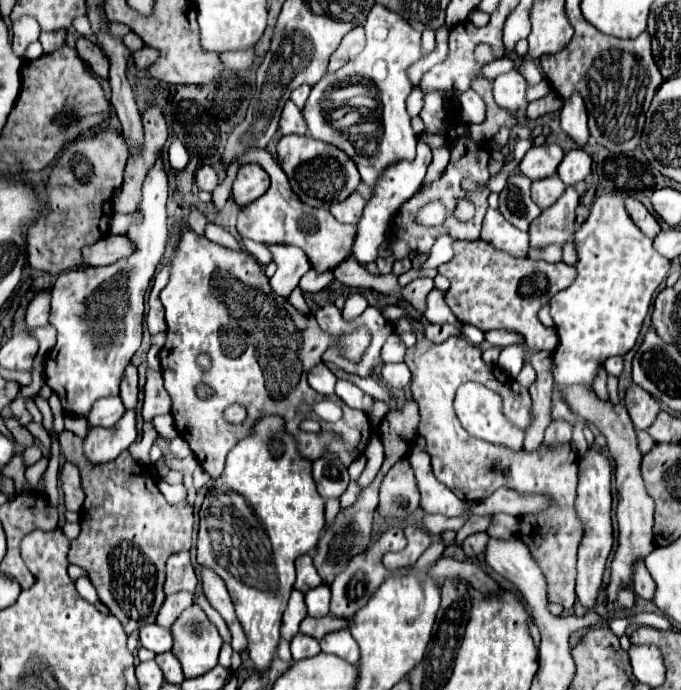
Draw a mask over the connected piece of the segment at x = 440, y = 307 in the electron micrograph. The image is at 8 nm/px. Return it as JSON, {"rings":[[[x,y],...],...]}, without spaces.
{"rings":[[[432,289],[428,295],[428,307],[424,311],[424,317],[432,323],[452,323],[456,325],[456,315],[450,311],[450,307],[444,301],[444,293],[440,289]]]}

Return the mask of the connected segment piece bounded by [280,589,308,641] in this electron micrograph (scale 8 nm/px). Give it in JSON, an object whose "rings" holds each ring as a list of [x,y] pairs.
{"rings":[[[292,591],[288,607],[284,611],[284,619],[282,619],[282,627],[280,627],[280,635],[286,641],[292,641],[292,637],[298,633],[298,627],[302,623],[302,619],[306,617],[306,603],[304,603],[304,593],[300,591]]]}

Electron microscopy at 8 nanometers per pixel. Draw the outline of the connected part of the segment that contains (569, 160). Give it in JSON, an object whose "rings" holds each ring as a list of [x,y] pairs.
{"rings":[[[572,149],[568,155],[564,155],[560,167],[558,167],[558,177],[566,185],[576,185],[578,181],[584,181],[590,175],[592,169],[592,159],[584,149]]]}

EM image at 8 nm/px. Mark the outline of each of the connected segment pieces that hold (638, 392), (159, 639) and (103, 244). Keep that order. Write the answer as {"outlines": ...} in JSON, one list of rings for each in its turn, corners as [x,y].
{"outlines":[[[[632,385],[626,391],[624,405],[626,405],[636,429],[648,429],[660,411],[658,401],[638,385]]],[[[146,625],[140,629],[140,645],[154,653],[166,653],[172,649],[172,635],[164,627]]],[[[106,235],[94,245],[88,245],[82,249],[82,263],[84,267],[110,265],[120,257],[130,255],[132,251],[134,251],[134,245],[124,235]]]]}

